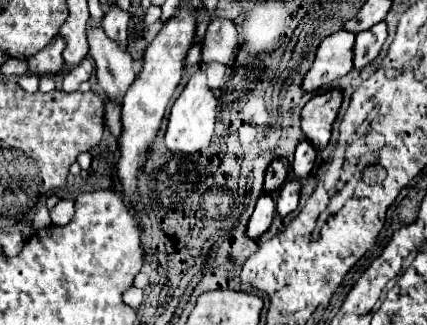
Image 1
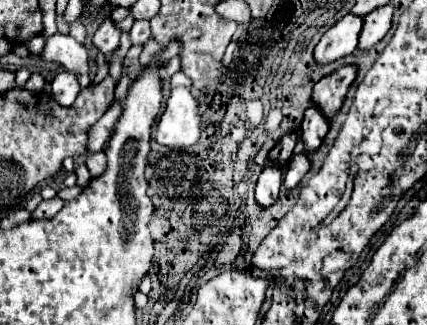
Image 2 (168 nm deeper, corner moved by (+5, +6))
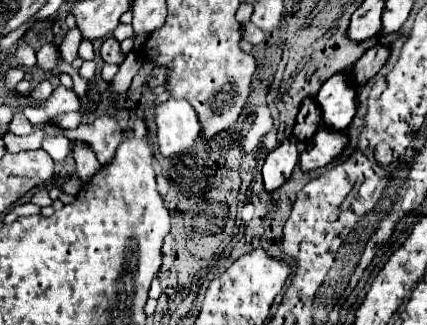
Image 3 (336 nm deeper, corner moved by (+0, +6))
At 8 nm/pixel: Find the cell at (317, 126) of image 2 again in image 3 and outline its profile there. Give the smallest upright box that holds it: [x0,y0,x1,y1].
[316,71,356,131]

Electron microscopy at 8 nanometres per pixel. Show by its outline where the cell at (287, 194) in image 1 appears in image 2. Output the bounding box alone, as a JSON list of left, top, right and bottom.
[285,151,311,189]

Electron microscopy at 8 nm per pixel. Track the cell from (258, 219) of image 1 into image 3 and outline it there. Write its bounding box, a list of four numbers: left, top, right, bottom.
[262,137,298,193]

